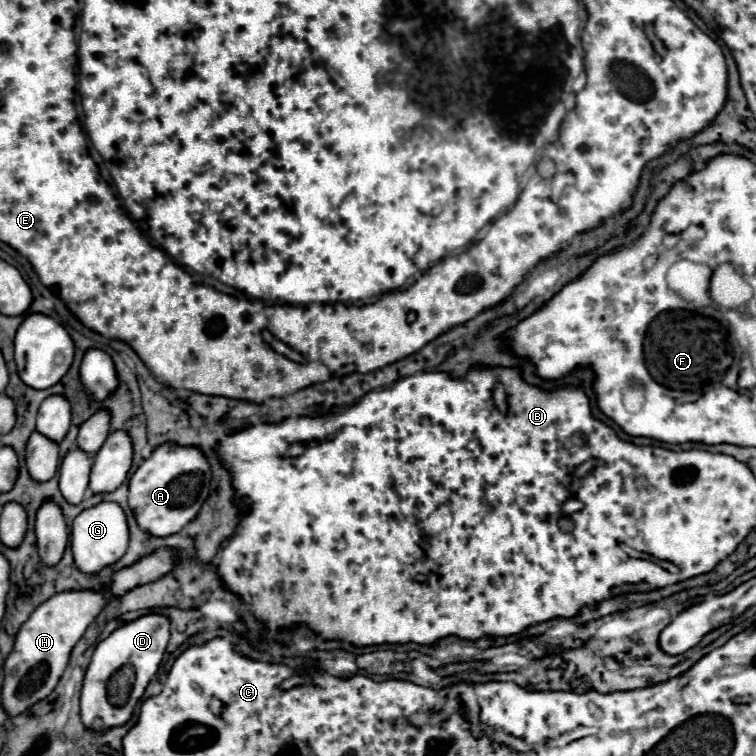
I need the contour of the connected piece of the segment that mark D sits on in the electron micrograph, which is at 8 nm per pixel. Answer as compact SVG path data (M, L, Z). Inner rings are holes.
M146 614L140 616L120 628L116 628L108 638L104 638L90 660L90 666L86 670L86 678L84 678L84 686L82 686L82 694L80 694L80 714L82 714L82 722L84 724L92 724L92 730L106 730L110 726L122 726L134 712L136 702L140 700L140 696L144 694L148 682L152 680L152 676L158 672L160 660L164 656L164 650L168 646L170 640L170 624L168 618L164 614ZM124 664L132 664L136 670L136 680L134 680L134 688L130 692L130 698L124 706L114 706L108 700L108 692L106 692L106 684L108 678L112 676L114 670L118 670Z

